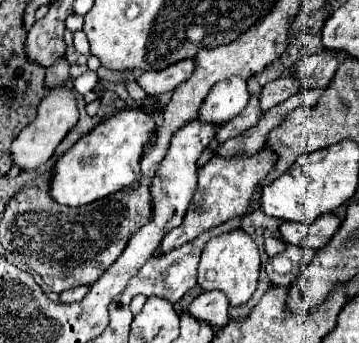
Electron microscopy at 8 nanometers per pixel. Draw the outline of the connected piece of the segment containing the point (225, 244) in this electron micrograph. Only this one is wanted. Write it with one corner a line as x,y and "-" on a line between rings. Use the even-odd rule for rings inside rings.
234,229
226,235
214,237
202,251
198,267
198,285
202,287
202,291
214,291
214,289
222,291
228,297
230,307
240,307
248,303
252,293
256,291
258,273
260,273
260,257
256,243
242,229

